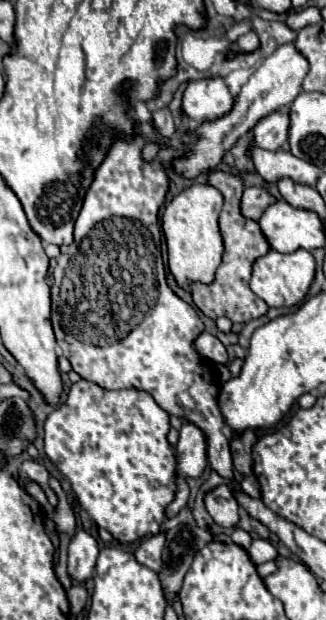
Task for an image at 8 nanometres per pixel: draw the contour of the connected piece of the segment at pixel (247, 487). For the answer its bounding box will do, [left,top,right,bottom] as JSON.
[240,475,260,499]

